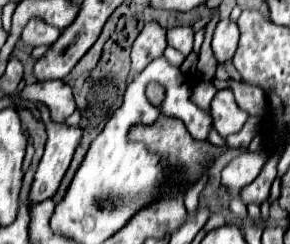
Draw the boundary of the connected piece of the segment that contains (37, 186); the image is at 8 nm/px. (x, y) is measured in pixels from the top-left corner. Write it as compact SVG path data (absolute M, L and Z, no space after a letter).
M35 104L41 119L46 125L47 146L45 154L37 166L33 186L29 192L29 204L37 204L49 200L57 194L59 184L71 164L73 152L81 138L81 128L55 124L49 116L49 109L43 104Z

